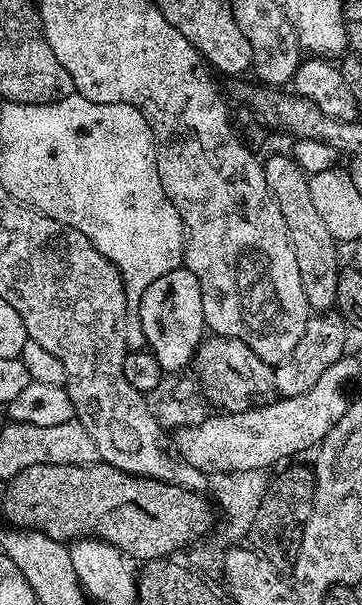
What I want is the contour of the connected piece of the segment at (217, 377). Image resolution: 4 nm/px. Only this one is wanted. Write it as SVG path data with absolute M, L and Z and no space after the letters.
M210 336L198 346L192 363L193 373L196 375L196 382L200 387L205 400L211 407L221 408L227 414L242 414L245 410L253 410L260 406L266 406L269 402L275 401L276 391L274 388L274 367L270 366L248 344L244 344L238 338L229 336Z

